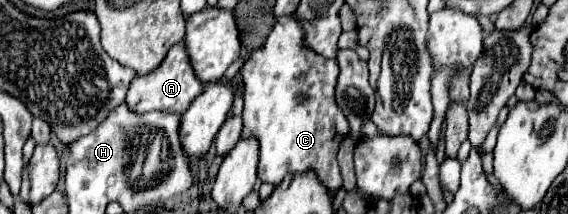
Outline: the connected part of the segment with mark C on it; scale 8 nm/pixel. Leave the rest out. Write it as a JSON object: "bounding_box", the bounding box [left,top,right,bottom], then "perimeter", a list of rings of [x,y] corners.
{"bounding_box":[243,16,349,192],"perimeter":[[[279,16],[265,46],[255,50],[243,66],[243,136],[255,134],[259,140],[257,176],[263,182],[277,186],[287,172],[315,170],[331,192],[343,186],[337,150],[349,124],[335,102],[337,76],[335,58],[321,58],[305,46],[305,32],[297,18]]]}

